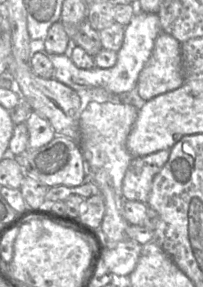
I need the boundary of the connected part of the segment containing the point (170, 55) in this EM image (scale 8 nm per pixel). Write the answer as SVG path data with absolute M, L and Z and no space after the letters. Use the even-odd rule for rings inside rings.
M161 32L154 43L152 54L141 70L135 97L147 102L154 97L181 87L181 43L171 35Z

